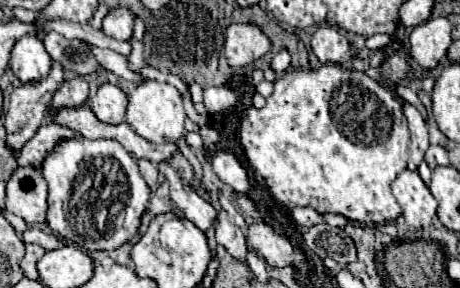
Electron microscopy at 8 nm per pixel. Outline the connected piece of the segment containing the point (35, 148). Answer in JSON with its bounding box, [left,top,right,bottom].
[17,123,77,169]

